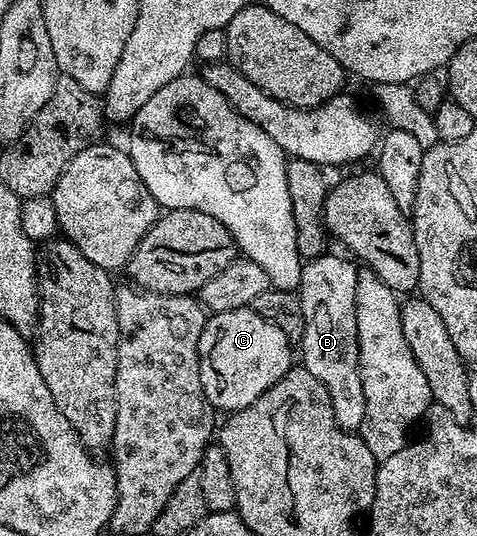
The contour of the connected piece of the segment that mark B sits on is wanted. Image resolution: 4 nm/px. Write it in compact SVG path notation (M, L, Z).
M326 255L304 262L299 286L299 296L303 303L303 335L299 342L299 361L307 371L311 371L311 375L315 375L315 379L319 379L319 383L323 383L323 387L327 387L327 395L331 399L331 411L335 411L335 423L339 423L339 427L343 427L347 433L357 433L365 422L367 399L363 399L363 379L359 371L359 347L355 327L355 287L358 266L352 260L349 261Z

